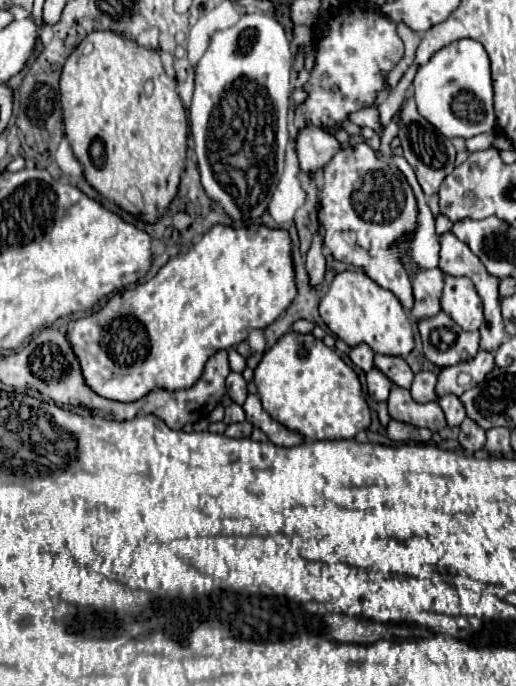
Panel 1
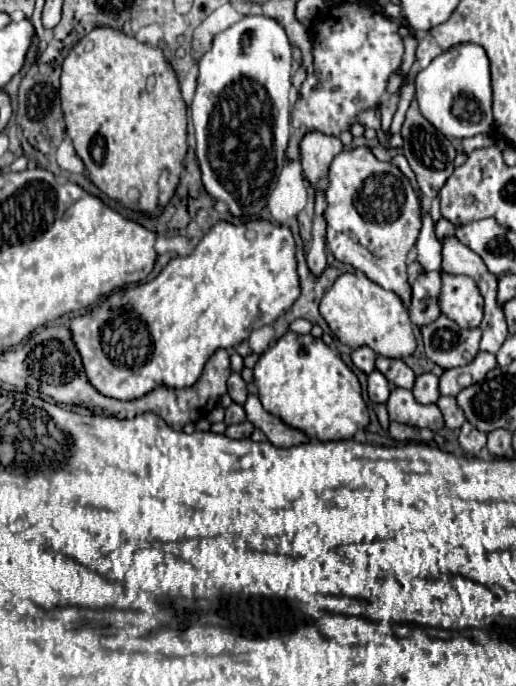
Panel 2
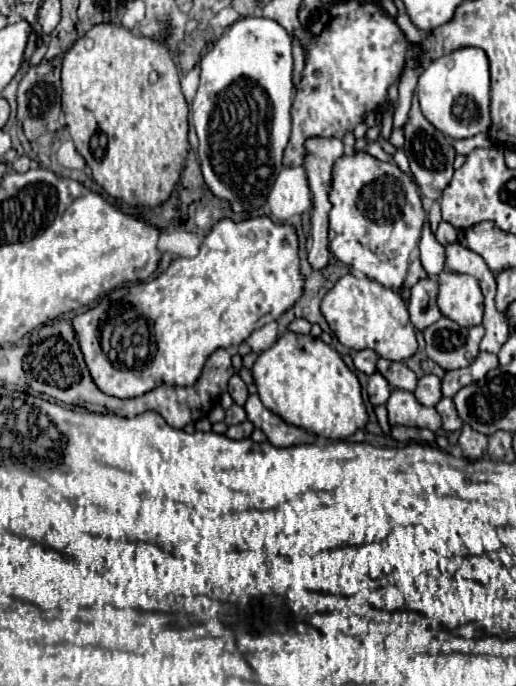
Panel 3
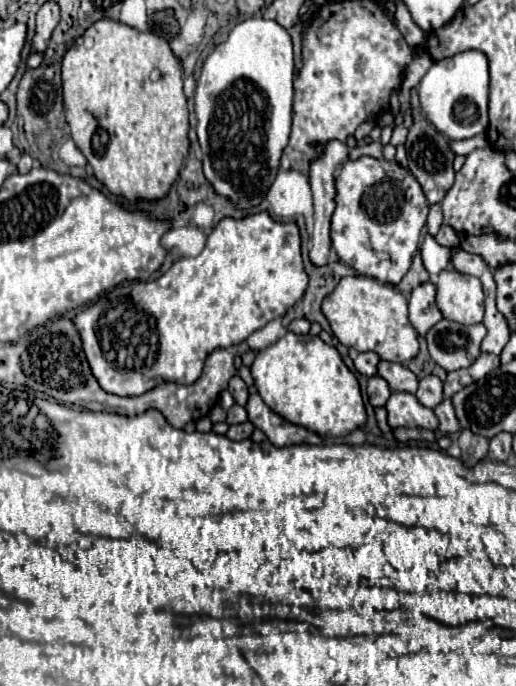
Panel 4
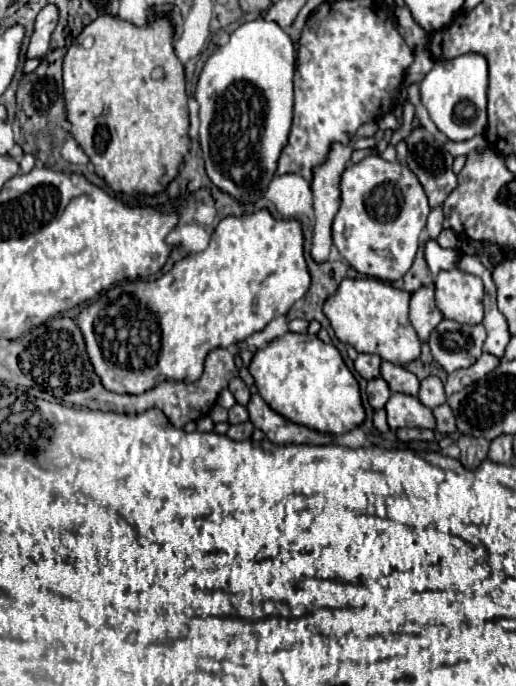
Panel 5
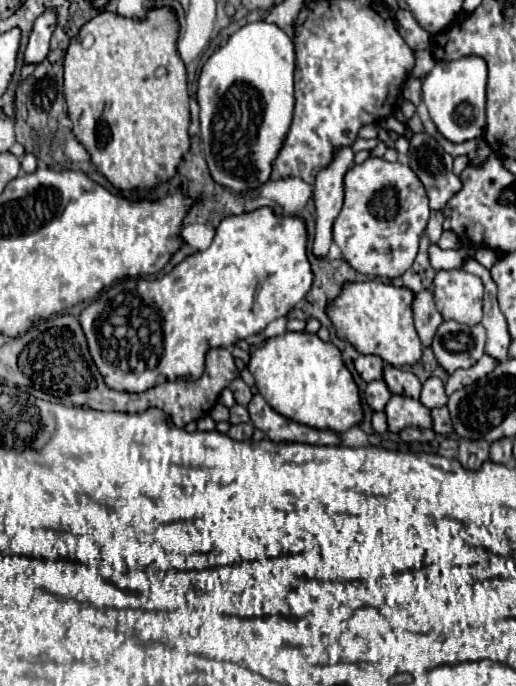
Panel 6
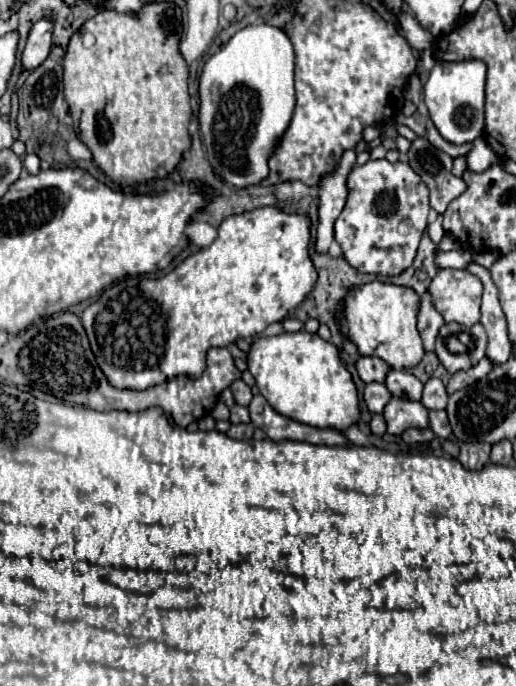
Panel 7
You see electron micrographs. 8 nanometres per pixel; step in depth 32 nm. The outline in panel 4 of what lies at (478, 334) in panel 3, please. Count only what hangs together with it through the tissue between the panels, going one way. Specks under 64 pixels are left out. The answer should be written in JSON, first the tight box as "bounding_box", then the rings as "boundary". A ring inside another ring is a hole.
{"bounding_box":[426,318,484,372],"boundary":[[[442,318],[426,332],[428,354],[446,372],[468,368],[480,356],[480,342],[484,336],[484,324],[462,326]]]}

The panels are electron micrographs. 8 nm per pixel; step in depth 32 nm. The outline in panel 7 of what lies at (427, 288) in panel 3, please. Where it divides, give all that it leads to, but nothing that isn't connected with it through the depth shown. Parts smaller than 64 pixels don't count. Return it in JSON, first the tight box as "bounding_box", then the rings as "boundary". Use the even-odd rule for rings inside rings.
{"bounding_box":[418,292,444,352],"boundary":[[[424,292],[420,296],[420,304],[418,304],[418,332],[420,332],[420,338],[422,338],[422,344],[424,344],[424,350],[432,352],[434,350],[434,342],[436,342],[436,336],[438,336],[438,330],[440,326],[444,324],[444,318],[440,316],[440,312],[436,312],[434,304],[432,304],[432,298],[428,296],[428,292]]]}

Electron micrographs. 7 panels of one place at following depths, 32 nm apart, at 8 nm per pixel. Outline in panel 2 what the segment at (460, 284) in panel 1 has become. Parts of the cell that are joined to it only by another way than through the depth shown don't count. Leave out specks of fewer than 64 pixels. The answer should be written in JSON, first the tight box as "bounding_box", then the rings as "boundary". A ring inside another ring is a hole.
{"bounding_box":[440,272,482,328],"boundary":[[[442,272],[440,310],[460,328],[478,328],[482,322],[482,296],[470,276]]]}

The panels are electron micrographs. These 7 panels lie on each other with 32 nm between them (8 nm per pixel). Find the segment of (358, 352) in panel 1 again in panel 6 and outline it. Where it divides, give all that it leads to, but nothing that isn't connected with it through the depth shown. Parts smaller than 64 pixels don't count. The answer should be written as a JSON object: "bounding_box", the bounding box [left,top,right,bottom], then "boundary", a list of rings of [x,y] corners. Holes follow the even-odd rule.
{"bounding_box":[354,354,384,382],"boundary":[[[360,354],[356,360],[354,360],[354,366],[356,366],[356,372],[366,380],[366,382],[372,382],[372,380],[380,380],[382,378],[382,366],[384,362],[380,360],[380,356],[364,356]]]}

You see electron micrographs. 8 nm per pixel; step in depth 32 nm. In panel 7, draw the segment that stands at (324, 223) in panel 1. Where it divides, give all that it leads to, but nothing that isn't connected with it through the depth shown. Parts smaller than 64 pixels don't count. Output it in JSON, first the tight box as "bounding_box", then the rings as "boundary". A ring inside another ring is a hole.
{"bounding_box":[334,160,428,276],"boundary":[[[368,160],[348,174],[348,200],[334,224],[334,238],[358,272],[396,276],[412,264],[428,226],[428,212],[428,188],[406,162]]]}

